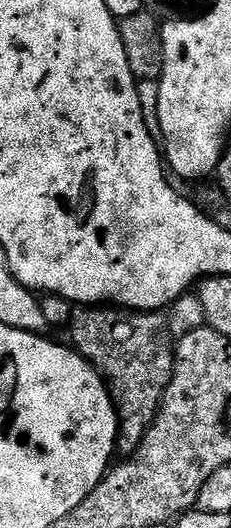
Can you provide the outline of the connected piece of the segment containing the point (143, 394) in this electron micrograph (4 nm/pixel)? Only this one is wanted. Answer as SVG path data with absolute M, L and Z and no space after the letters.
M75 308L71 312L69 327L70 345L95 367L107 385L115 405L115 415L119 418L119 441L117 450L120 455L134 455L135 449L145 440L145 432L155 423L159 415L159 405L163 394L169 388L175 367L176 339L171 333L170 321L162 313L150 310L125 310L122 308Z

